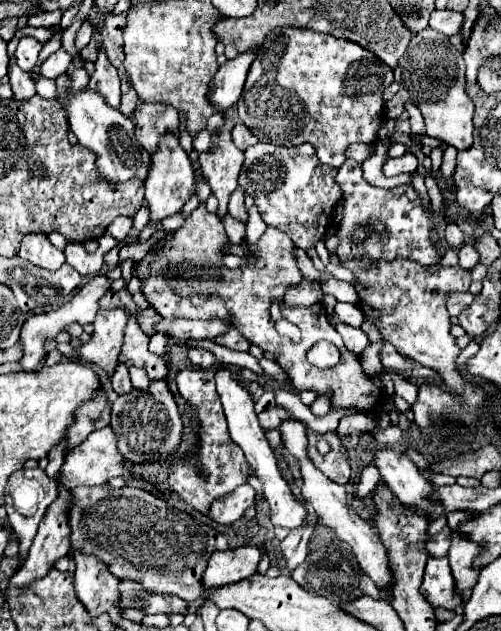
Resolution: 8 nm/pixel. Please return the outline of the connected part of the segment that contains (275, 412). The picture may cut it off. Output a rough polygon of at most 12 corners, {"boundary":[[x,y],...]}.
{"boundary":[[274,406],[260,412],[260,424],[278,430],[284,418],[294,418],[288,410]]}

